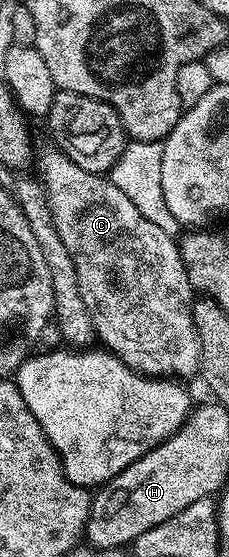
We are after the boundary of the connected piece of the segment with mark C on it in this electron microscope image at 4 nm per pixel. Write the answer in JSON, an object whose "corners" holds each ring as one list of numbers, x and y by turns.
{"corners":[[49,146,41,156,39,153,38,164,39,160,39,175,54,214,54,226,58,226,63,244,70,250,70,258,74,258,82,302,86,302,99,343,127,368,146,376,195,377,200,371,200,343,192,317,194,289,188,281,180,246,173,233,144,218,112,180,82,170,82,166,75,164,59,148]]}

